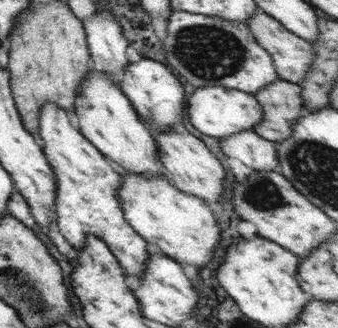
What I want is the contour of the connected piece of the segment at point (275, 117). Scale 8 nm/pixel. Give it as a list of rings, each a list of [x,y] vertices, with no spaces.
[[[277,78],[254,96],[263,110],[262,120],[252,127],[254,132],[274,143],[287,139],[305,107],[301,86]]]

